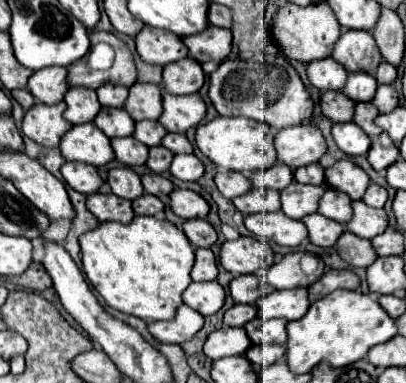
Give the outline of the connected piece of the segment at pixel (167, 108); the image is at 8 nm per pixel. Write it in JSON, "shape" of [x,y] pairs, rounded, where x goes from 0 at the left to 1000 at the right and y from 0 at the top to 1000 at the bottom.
{"shape":[[[404,240],[399,245],[404,266],[404,292],[389,308],[389,319],[414,339],[414,345],[443,345],[453,350],[463,334],[488,329],[493,313],[507,303],[507,266],[498,261],[493,245],[468,245],[468,251],[429,251]]]}

